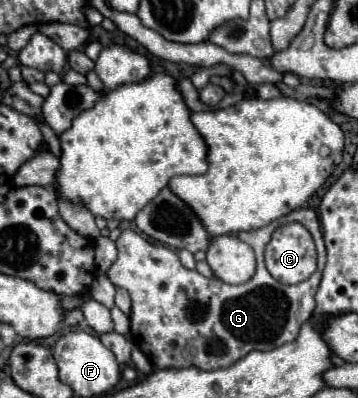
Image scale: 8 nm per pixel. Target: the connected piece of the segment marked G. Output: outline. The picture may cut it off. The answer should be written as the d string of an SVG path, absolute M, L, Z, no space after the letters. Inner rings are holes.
M311 208L295 210L293 214L287 214L285 218L279 218L261 230L239 232L237 236L239 240L247 242L257 256L255 276L249 282L237 286L225 286L225 282L217 276L205 278L197 270L187 270L179 262L175 250L161 244L151 244L133 230L123 230L117 238L119 256L109 268L107 276L117 288L125 288L129 292L133 342L155 368L227 368L253 350L273 350L285 342L293 342L301 324L313 314L315 292L325 268L325 244L317 214ZM291 222L299 222L311 232L319 260L317 272L311 278L293 286L285 286L267 272L263 252L271 240L271 234L279 226Z

